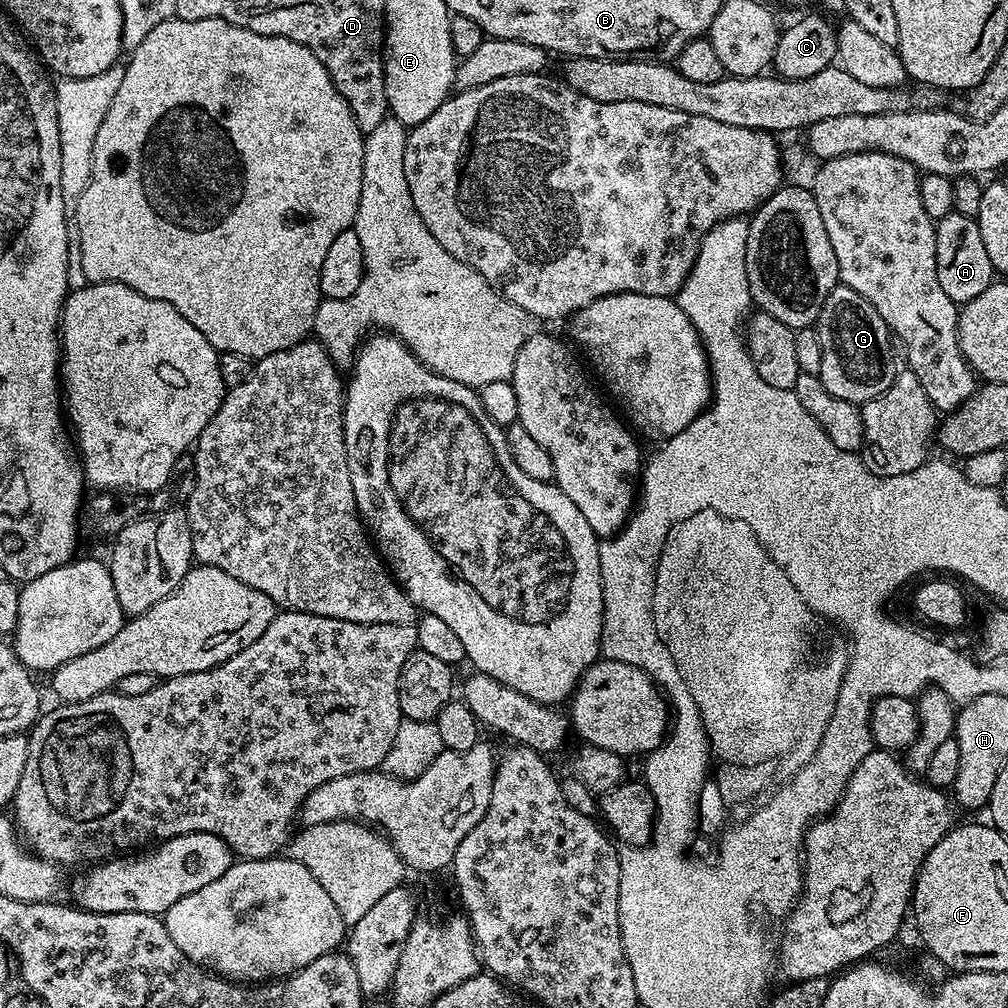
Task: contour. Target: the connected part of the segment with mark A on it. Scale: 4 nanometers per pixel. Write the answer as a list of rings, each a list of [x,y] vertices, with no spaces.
[[[957,210],[935,221],[935,226],[938,282],[958,306],[969,304],[994,282],[990,257],[986,255],[986,245],[982,243],[982,230],[978,230],[978,222],[973,217]]]

